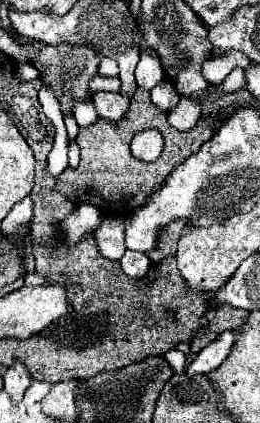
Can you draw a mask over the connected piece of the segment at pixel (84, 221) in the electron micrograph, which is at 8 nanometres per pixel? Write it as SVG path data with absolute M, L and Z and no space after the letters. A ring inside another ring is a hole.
M80 204L74 210L74 214L68 220L64 220L64 228L62 230L64 230L64 234L68 234L66 240L70 244L74 244L86 232L94 232L98 228L98 222L102 222L102 218L104 218L104 214L102 214L102 210L98 214L96 206L92 206L92 204Z

